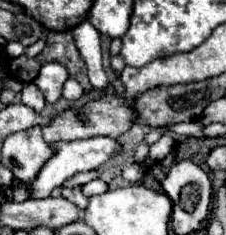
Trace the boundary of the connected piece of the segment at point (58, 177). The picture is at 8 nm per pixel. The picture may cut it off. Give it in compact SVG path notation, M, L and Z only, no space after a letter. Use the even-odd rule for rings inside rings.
M90 137L90 139L78 139L78 141L58 141L54 143L54 157L42 167L36 181L32 181L32 197L48 197L54 187L60 187L68 177L80 173L80 171L92 171L98 169L104 161L112 159L116 153L122 151L122 145L116 139L110 137Z

